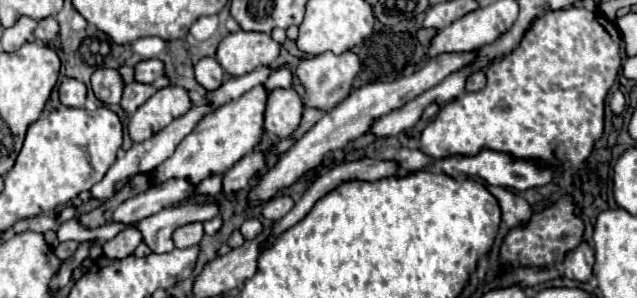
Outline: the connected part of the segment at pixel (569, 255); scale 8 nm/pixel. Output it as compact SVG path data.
M580 242L574 250L566 252L566 258L562 260L564 264L564 274L570 280L586 282L592 276L592 266L594 266L594 250L588 242Z

